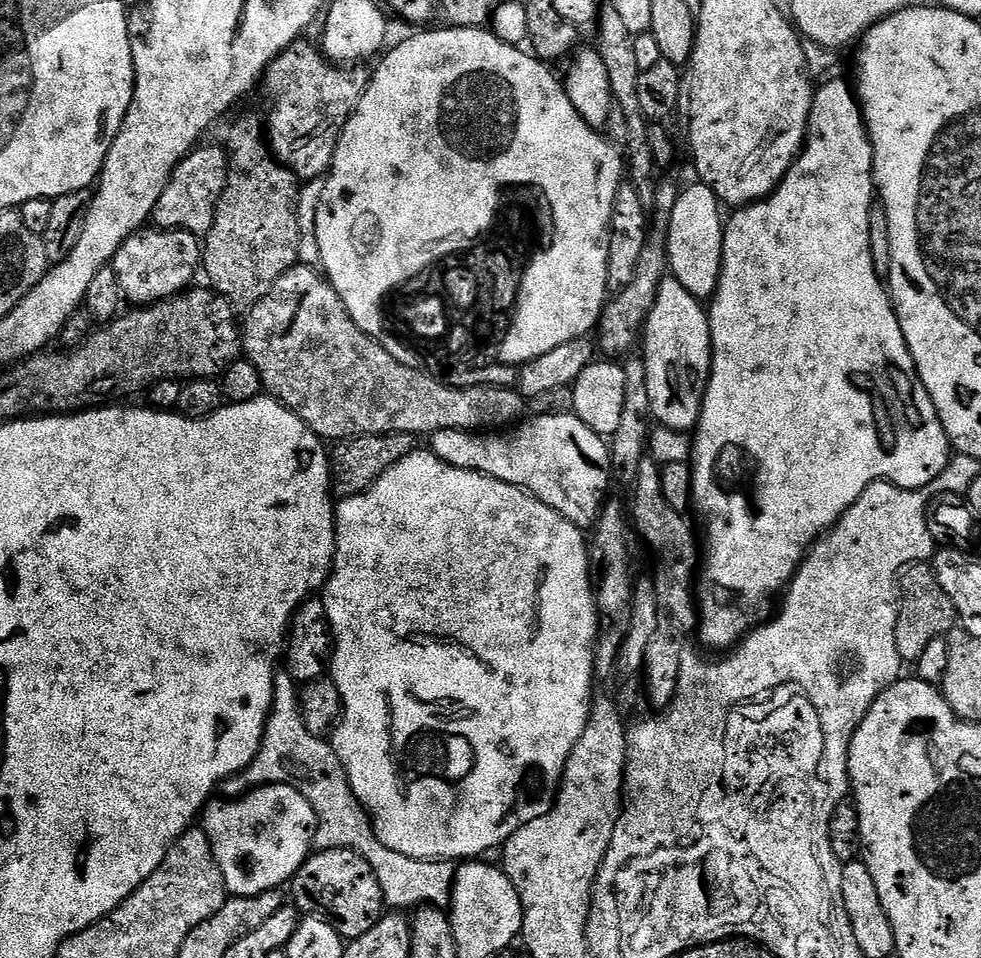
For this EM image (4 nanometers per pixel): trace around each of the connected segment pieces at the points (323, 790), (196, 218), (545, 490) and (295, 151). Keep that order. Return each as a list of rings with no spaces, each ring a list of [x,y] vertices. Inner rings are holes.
[[[287,670],[276,673],[272,713],[268,716],[254,762],[250,762],[250,766],[243,768],[238,775],[224,781],[222,792],[225,792],[225,797],[235,798],[245,796],[253,788],[261,788],[263,784],[290,784],[297,788],[308,799],[310,806],[314,806],[318,821],[315,847],[321,852],[331,848],[353,848],[362,858],[366,858],[382,886],[384,903],[389,909],[412,910],[417,906],[447,909],[451,905],[457,865],[398,854],[377,838],[372,821],[352,793],[346,770],[331,743],[325,737],[315,736],[306,730],[300,709],[298,681]]]
[[[206,144],[193,148],[174,170],[166,190],[162,190],[162,198],[158,198],[152,211],[151,223],[155,227],[192,232],[203,238],[214,226],[218,202],[228,177],[228,154],[221,145],[219,148],[216,144]]]
[[[574,414],[532,416],[517,423],[511,430],[500,430],[495,434],[485,434],[480,430],[438,430],[431,433],[430,440],[430,451],[442,462],[458,470],[481,472],[484,476],[492,476],[496,480],[518,486],[525,492],[532,493],[558,514],[565,516],[571,524],[581,530],[588,530],[588,527],[591,529],[599,521],[609,499],[608,491],[614,487],[609,441],[590,430],[590,426],[583,424]]]
[[[304,43],[291,44],[268,66],[272,113],[266,116],[266,139],[273,156],[307,182],[320,180],[331,169],[346,122],[366,94],[370,72],[364,66],[337,66],[317,45]]]

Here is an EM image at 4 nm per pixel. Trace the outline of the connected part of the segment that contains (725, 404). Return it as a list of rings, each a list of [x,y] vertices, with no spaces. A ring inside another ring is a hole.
[[[828,80],[828,81],[826,81],[826,82],[825,82],[825,84],[824,84],[824,85],[822,85],[822,86],[821,86],[821,88],[820,88],[820,85],[819,85],[819,87],[817,87],[817,88],[816,88],[816,89],[815,89],[815,92],[814,92],[814,95],[813,95],[813,97],[812,97],[812,114],[811,114],[811,118],[810,118],[810,119],[809,119],[809,120],[808,120],[808,139],[807,139],[807,141],[806,141],[806,147],[805,147],[805,149],[804,149],[804,151],[803,151],[803,152],[801,152],[801,153],[800,153],[800,155],[799,155],[799,156],[797,156],[797,157],[796,157],[796,160],[795,160],[795,162],[794,162],[794,163],[792,163],[792,169],[790,169],[790,171],[789,171],[789,172],[788,172],[788,173],[787,173],[787,174],[785,174],[785,176],[784,176],[784,178],[783,178],[783,180],[781,180],[781,181],[780,181],[780,183],[779,183],[779,184],[777,184],[777,186],[776,186],[776,191],[775,191],[775,192],[773,192],[773,193],[772,193],[772,195],[771,195],[771,196],[767,196],[767,198],[765,198],[765,199],[764,199],[764,200],[757,200],[757,201],[756,201],[756,203],[755,203],[755,204],[746,204],[746,205],[744,205],[744,207],[742,207],[742,208],[738,208],[738,209],[735,209],[735,211],[733,211],[733,212],[732,212],[732,213],[731,213],[731,214],[732,214],[732,215],[733,215],[733,216],[732,216],[732,217],[730,217],[730,218],[729,218],[729,217],[727,217],[727,220],[726,220],[726,223],[725,223],[725,225],[724,225],[724,261],[723,261],[723,262],[722,262],[722,270],[721,270],[721,271],[720,271],[720,281],[719,281],[719,282],[718,282],[718,286],[717,286],[717,287],[716,287],[716,294],[715,294],[715,296],[713,296],[713,297],[711,297],[711,300],[710,300],[710,307],[709,307],[709,308],[708,308],[708,309],[707,309],[707,313],[708,313],[708,321],[709,321],[709,322],[710,322],[710,334],[711,334],[711,335],[712,335],[712,376],[711,376],[711,378],[710,378],[710,379],[709,379],[709,384],[708,384],[708,389],[707,389],[707,390],[706,390],[706,392],[705,392],[705,396],[704,396],[704,404],[703,404],[703,405],[702,405],[702,407],[701,407],[701,416],[700,416],[700,420],[699,420],[699,423],[698,423],[698,424],[697,424],[697,425],[696,425],[696,427],[695,427],[695,429],[694,429],[694,463],[693,463],[693,464],[692,464],[692,477],[693,477],[693,478],[694,478],[694,498],[693,498],[693,499],[692,499],[692,502],[693,502],[693,505],[694,505],[694,508],[695,508],[695,511],[696,511],[696,512],[697,512],[697,513],[698,513],[698,512],[699,512],[699,511],[700,511],[700,516],[701,516],[701,518],[702,518],[702,519],[704,519],[704,532],[705,532],[705,534],[706,534],[706,535],[708,535],[708,548],[707,548],[707,544],[706,544],[706,559],[705,559],[705,560],[704,560],[704,561],[703,561],[703,564],[702,564],[702,576],[705,576],[705,578],[706,578],[706,579],[708,579],[708,584],[704,584],[704,585],[702,585],[702,586],[701,586],[701,588],[700,588],[700,585],[699,585],[699,588],[698,588],[698,612],[699,612],[699,615],[700,615],[700,616],[701,616],[701,617],[702,617],[702,619],[701,619],[701,620],[700,620],[700,621],[699,621],[699,624],[698,624],[698,636],[699,636],[699,639],[701,639],[701,638],[702,638],[702,639],[704,639],[704,640],[705,640],[705,642],[706,642],[706,643],[708,643],[708,644],[709,644],[709,646],[710,646],[710,647],[712,647],[712,648],[724,648],[724,649],[720,649],[720,650],[728,650],[728,649],[731,649],[731,648],[732,648],[732,647],[733,647],[733,646],[735,646],[735,645],[737,645],[737,644],[739,644],[739,643],[740,643],[740,641],[741,641],[741,640],[743,640],[743,639],[744,639],[744,637],[745,637],[745,636],[747,636],[747,635],[748,635],[748,633],[749,633],[749,632],[751,632],[751,631],[752,631],[752,629],[753,629],[753,628],[755,628],[755,627],[757,627],[757,626],[759,626],[759,625],[761,625],[761,624],[763,624],[763,623],[765,623],[765,621],[767,621],[767,620],[768,620],[768,619],[769,619],[769,617],[771,617],[771,616],[772,616],[772,615],[773,615],[773,612],[774,612],[774,604],[773,604],[773,608],[772,608],[772,595],[774,595],[774,594],[775,594],[775,592],[777,592],[777,594],[780,594],[780,593],[783,593],[783,592],[784,592],[784,591],[785,591],[785,589],[787,589],[787,587],[788,587],[788,585],[789,585],[789,583],[790,583],[790,581],[791,581],[791,579],[792,579],[792,577],[793,577],[793,576],[795,576],[795,575],[796,575],[796,571],[798,571],[798,570],[799,570],[799,568],[800,568],[800,564],[801,564],[801,562],[802,562],[802,561],[803,561],[803,560],[804,560],[804,558],[805,558],[805,555],[806,555],[806,553],[807,553],[807,551],[808,551],[808,549],[809,549],[809,548],[811,548],[811,547],[812,547],[812,545],[813,545],[813,544],[815,544],[815,543],[816,543],[816,541],[817,541],[817,540],[819,540],[819,539],[820,539],[820,537],[821,537],[821,536],[823,536],[823,535],[824,535],[824,533],[825,533],[825,532],[830,532],[830,531],[832,531],[832,529],[833,529],[833,528],[835,528],[835,527],[836,527],[836,523],[838,523],[838,521],[839,521],[839,520],[840,520],[840,519],[841,519],[841,518],[842,518],[842,517],[844,517],[844,515],[845,515],[845,514],[846,514],[846,510],[850,510],[850,506],[854,506],[854,504],[855,504],[855,503],[856,503],[856,502],[858,502],[858,498],[862,498],[862,494],[863,494],[863,493],[864,493],[864,492],[865,492],[865,490],[866,490],[866,489],[868,489],[868,487],[869,487],[869,486],[870,486],[870,485],[871,485],[871,484],[876,484],[876,483],[878,483],[878,482],[879,482],[879,480],[889,480],[889,482],[891,482],[891,484],[896,484],[896,485],[897,485],[897,486],[899,486],[899,488],[914,488],[914,489],[917,489],[917,490],[924,490],[924,489],[927,489],[927,487],[928,487],[928,484],[929,484],[929,483],[930,483],[930,482],[934,482],[934,481],[935,481],[935,480],[937,480],[937,479],[938,479],[938,477],[939,477],[939,476],[941,476],[941,474],[942,474],[942,473],[944,473],[944,471],[945,471],[945,470],[946,470],[946,468],[947,468],[947,466],[948,466],[948,462],[949,462],[949,460],[951,460],[951,459],[952,459],[952,457],[953,457],[953,455],[954,455],[954,449],[953,449],[953,447],[952,447],[952,445],[951,445],[951,443],[950,443],[950,441],[949,441],[949,438],[948,438],[948,435],[947,435],[947,434],[946,434],[946,430],[945,430],[945,429],[944,429],[944,427],[943,427],[943,426],[942,426],[942,422],[941,422],[941,421],[940,421],[940,419],[939,419],[939,418],[938,418],[938,410],[937,410],[937,409],[936,409],[936,407],[935,407],[935,406],[934,406],[934,402],[933,402],[933,401],[932,401],[932,399],[931,399],[931,398],[930,398],[930,394],[929,394],[929,393],[928,393],[928,391],[927,391],[927,390],[926,390],[926,386],[925,386],[925,385],[924,385],[924,383],[923,383],[923,382],[921,382],[921,381],[920,381],[920,375],[919,375],[919,374],[918,374],[918,370],[917,370],[917,369],[916,369],[916,367],[915,367],[915,366],[914,366],[914,358],[913,358],[913,357],[912,357],[912,355],[911,355],[911,354],[910,354],[910,350],[909,350],[909,349],[908,349],[908,347],[907,347],[907,346],[906,346],[906,338],[905,338],[905,337],[904,337],[904,335],[903,335],[903,334],[902,334],[902,326],[901,326],[901,325],[900,325],[900,323],[899,323],[899,322],[898,322],[898,318],[897,318],[897,317],[896,317],[896,310],[895,310],[895,307],[894,307],[894,305],[893,305],[893,302],[892,302],[892,298],[891,298],[891,295],[890,295],[890,292],[889,292],[889,289],[888,289],[888,288],[887,288],[887,287],[886,287],[886,284],[885,284],[885,281],[884,281],[884,280],[883,280],[883,279],[882,279],[882,276],[881,276],[881,273],[879,273],[879,272],[877,272],[877,271],[876,271],[876,266],[875,266],[875,264],[874,264],[874,258],[873,258],[873,257],[872,257],[872,254],[871,254],[871,252],[870,252],[870,210],[871,210],[871,209],[872,209],[872,206],[873,206],[873,203],[874,203],[874,177],[873,177],[873,175],[872,175],[872,167],[873,167],[873,166],[874,166],[874,156],[875,156],[875,154],[874,154],[874,150],[873,150],[873,149],[872,149],[872,137],[871,137],[871,136],[869,136],[869,135],[868,135],[868,126],[867,126],[867,124],[865,124],[865,122],[864,122],[864,113],[863,113],[863,111],[862,111],[862,109],[861,109],[861,107],[860,107],[860,102],[859,102],[859,99],[858,99],[858,97],[857,97],[857,95],[856,95],[856,93],[855,93],[855,91],[854,91],[854,88],[853,88],[853,85],[852,85],[852,84],[851,84],[851,83],[849,83],[849,81],[848,81],[848,84],[847,84],[847,82],[846,82],[846,81],[844,81],[844,80]]]

